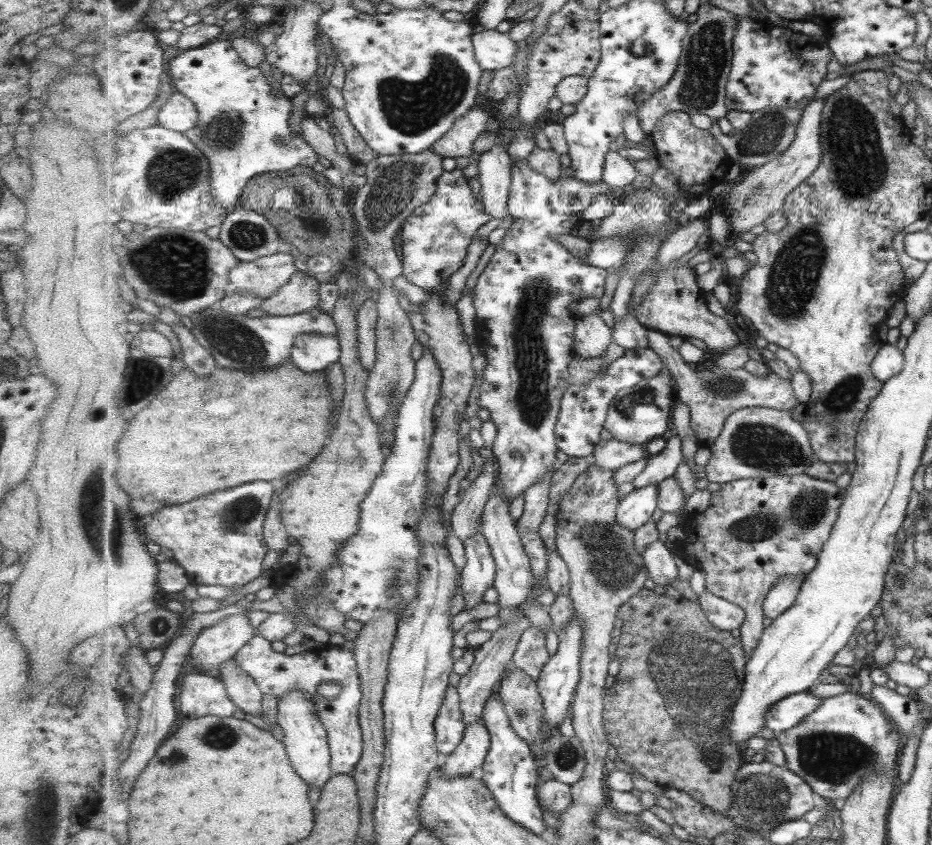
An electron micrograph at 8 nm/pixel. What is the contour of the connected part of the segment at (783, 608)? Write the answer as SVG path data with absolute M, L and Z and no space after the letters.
M786 576L778 580L763 604L763 616L775 620L790 610L801 592L804 580Z

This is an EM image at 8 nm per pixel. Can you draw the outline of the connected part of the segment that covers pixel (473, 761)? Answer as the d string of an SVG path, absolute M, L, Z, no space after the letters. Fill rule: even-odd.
M484 721L466 725L466 735L455 753L441 766L448 777L478 775L484 767L492 745L492 736Z

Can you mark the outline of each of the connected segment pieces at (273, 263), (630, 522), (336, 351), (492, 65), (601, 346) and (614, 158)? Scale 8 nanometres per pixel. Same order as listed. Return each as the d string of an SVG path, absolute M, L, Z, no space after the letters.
M283 249L251 262L240 261L239 266L231 271L231 290L271 298L279 288L290 284L298 272L295 259L290 250Z
M652 484L645 488L635 488L625 496L619 505L619 524L623 524L629 531L636 531L650 522L649 518L655 514L659 504L660 486Z
M303 333L292 350L291 362L308 373L324 371L340 360L342 349L336 336Z
M484 29L474 34L476 59L485 70L495 71L514 65L520 43L511 40L508 33Z
M598 311L577 319L574 350L582 358L599 358L614 342L613 330L599 317Z
M611 150L607 155L603 181L610 187L629 190L640 177L631 159L624 153Z

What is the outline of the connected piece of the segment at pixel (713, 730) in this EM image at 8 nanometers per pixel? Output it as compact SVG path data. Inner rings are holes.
M670 586L662 590L649 591L644 589L639 592L638 595L635 595L623 605L619 610L618 618L625 623L623 636L620 638L621 646L619 646L617 652L621 656L619 659L621 669L616 676L614 685L605 691L606 707L604 710L604 725L607 734L610 736L612 746L618 751L618 758L629 764L651 782L659 783L667 789L683 790L690 793L695 800L702 801L703 804L707 804L716 811L729 812L734 803L733 785L736 776L738 776L738 770L745 764L744 747L740 746L739 742L734 742L730 735L734 708L743 694L747 678L746 666L749 658L746 656L745 646L742 644L741 638L735 638L731 632L716 628L707 619L706 610L703 610L699 602L683 598L675 588Z

